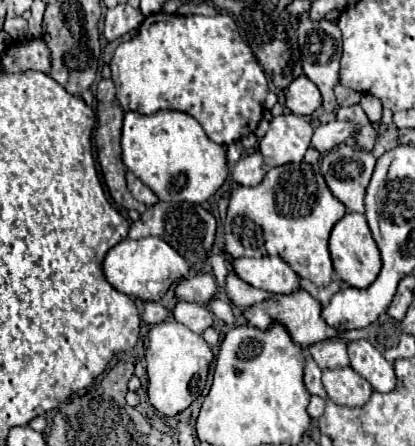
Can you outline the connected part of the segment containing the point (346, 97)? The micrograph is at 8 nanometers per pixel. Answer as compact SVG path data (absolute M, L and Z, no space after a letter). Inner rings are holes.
M340 83L334 87L334 93L336 93L336 101L338 101L340 107L342 105L356 105L360 101L360 93L356 93L354 89L348 89Z

